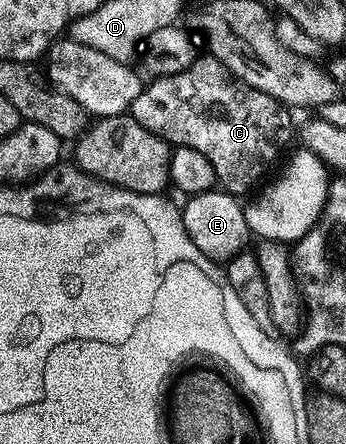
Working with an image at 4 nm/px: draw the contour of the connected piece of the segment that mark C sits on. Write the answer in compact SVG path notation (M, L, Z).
M198 57L182 72L168 76L157 76L142 88L140 97L132 101L128 115L136 120L144 129L160 136L165 143L177 147L196 149L206 156L215 169L215 177L221 190L229 191L235 197L242 197L245 191L259 186L258 178L270 167L270 162L282 151L282 146L290 139L289 110L278 103L268 93L260 93L260 89L249 87L213 57Z

